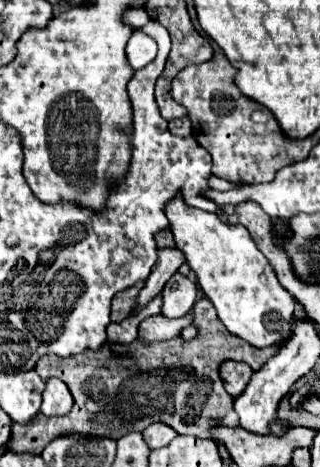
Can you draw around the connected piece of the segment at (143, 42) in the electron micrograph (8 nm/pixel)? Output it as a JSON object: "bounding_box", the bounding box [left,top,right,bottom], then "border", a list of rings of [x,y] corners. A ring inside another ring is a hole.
{"bounding_box":[127,31,157,69],"border":[[[135,31],[133,37],[127,43],[127,59],[129,59],[129,65],[133,69],[141,69],[155,55],[157,55],[157,43],[149,35],[145,35],[141,31]]]}

